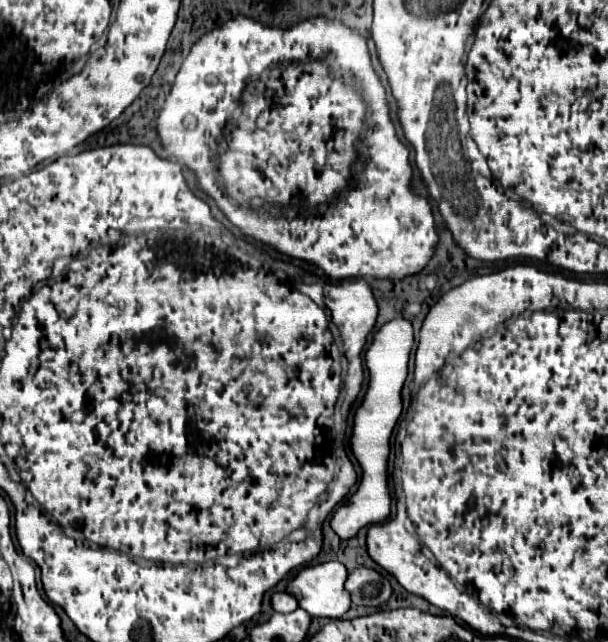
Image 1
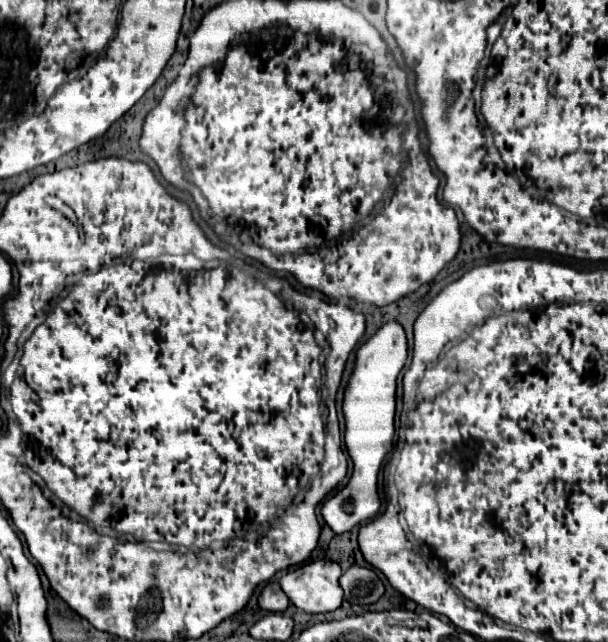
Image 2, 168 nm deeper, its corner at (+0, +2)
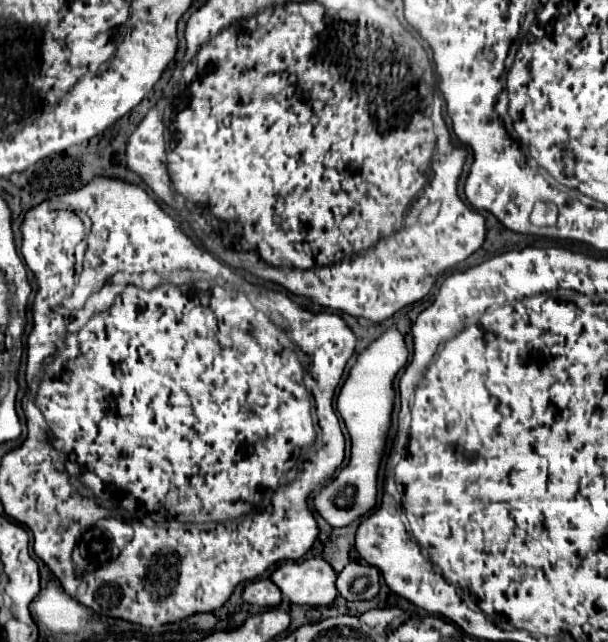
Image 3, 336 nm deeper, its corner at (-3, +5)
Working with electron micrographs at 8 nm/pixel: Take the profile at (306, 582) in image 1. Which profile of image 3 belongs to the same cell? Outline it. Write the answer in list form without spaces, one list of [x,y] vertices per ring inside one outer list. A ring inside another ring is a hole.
[[[323,557],[283,563],[269,575],[269,579],[291,603],[297,605],[331,605],[337,597],[337,575]]]

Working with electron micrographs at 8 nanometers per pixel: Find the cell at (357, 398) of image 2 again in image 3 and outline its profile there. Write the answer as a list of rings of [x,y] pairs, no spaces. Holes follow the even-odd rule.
[[[395,329],[383,333],[377,341],[373,341],[353,365],[347,381],[343,383],[337,397],[337,411],[345,421],[345,427],[351,437],[351,459],[345,469],[339,471],[335,481],[321,487],[313,499],[315,511],[331,525],[345,527],[359,517],[365,517],[377,499],[377,471],[379,461],[385,451],[385,439],[391,425],[391,409],[393,409],[393,379],[399,369],[407,363],[407,347],[403,335]]]

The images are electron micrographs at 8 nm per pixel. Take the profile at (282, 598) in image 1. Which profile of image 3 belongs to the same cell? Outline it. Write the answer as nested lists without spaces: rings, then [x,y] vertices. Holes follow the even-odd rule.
[[[261,579],[261,581],[253,581],[249,583],[243,593],[241,593],[243,601],[247,601],[249,605],[259,605],[259,607],[275,607],[281,601],[281,591],[279,587],[269,581],[269,579]]]

